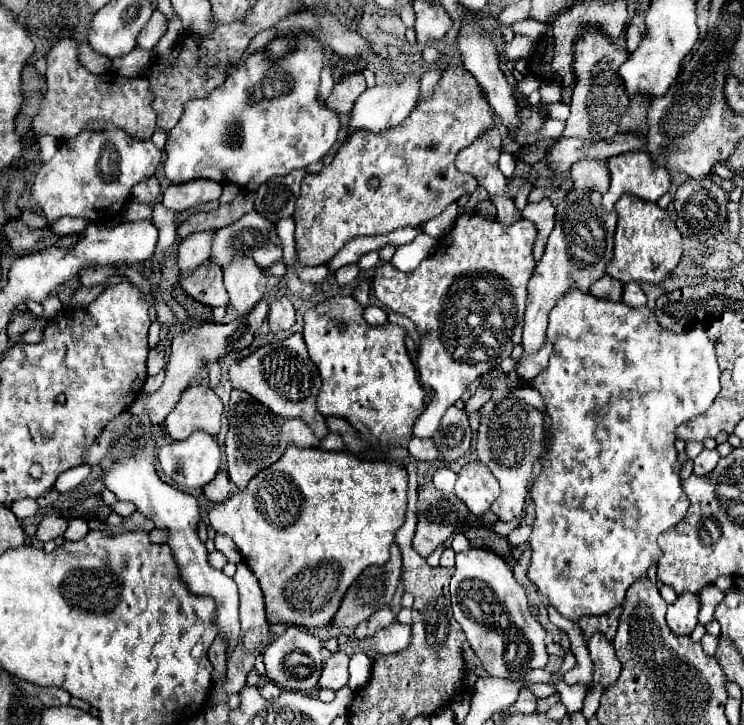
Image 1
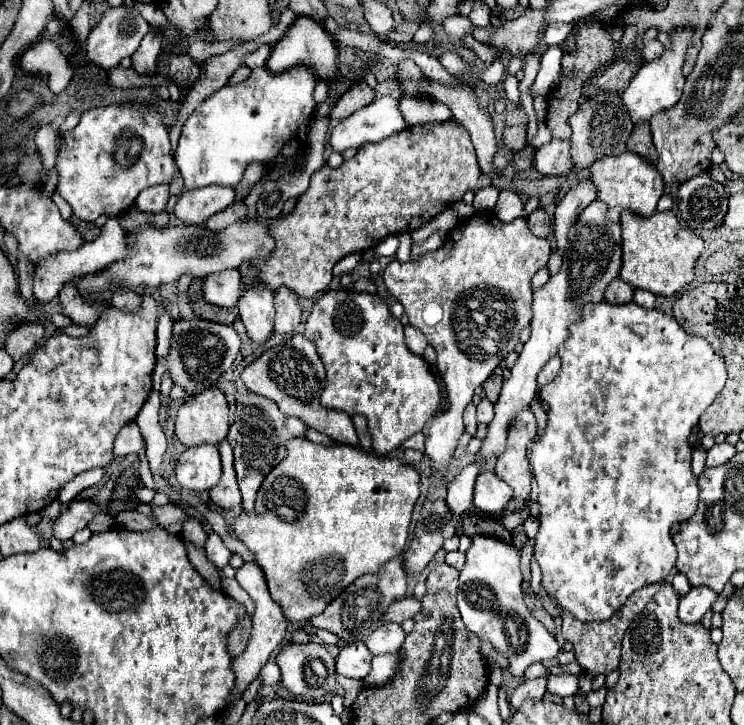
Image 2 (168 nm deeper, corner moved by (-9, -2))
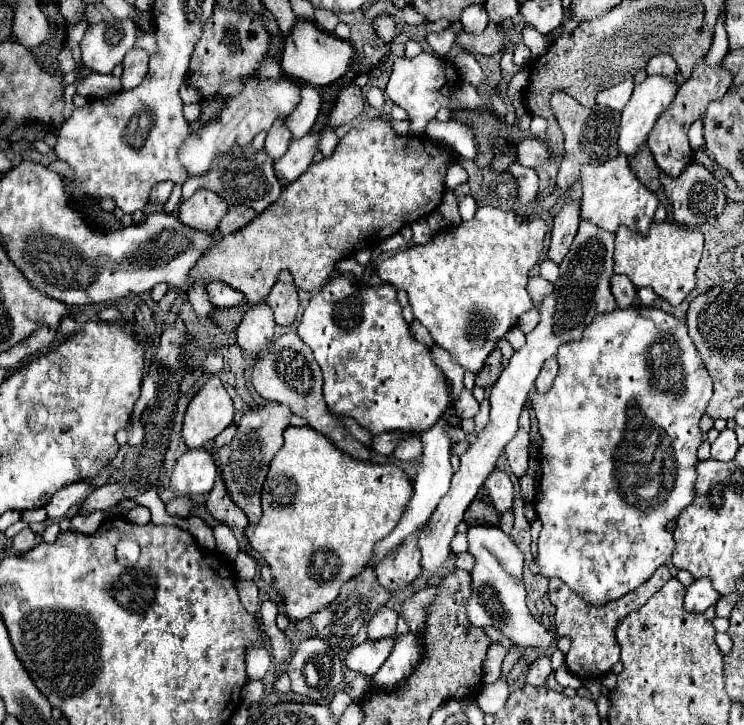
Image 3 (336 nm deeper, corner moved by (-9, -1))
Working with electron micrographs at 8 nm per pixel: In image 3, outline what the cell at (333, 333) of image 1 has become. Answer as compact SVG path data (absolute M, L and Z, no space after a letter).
M335 277L307 303L297 325L297 335L311 347L323 371L323 395L329 411L353 417L363 429L373 435L385 431L423 433L441 419L451 405L447 379L435 365L431 349L413 339L407 321L401 315L397 289L393 285L355 287L345 277Z

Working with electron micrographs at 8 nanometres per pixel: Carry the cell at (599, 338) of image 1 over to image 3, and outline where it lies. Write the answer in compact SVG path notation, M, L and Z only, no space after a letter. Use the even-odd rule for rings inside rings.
M627 307L627 309L615 309L605 315L597 315L591 325L585 327L583 337L579 341L571 341L559 347L557 351L559 361L559 373L555 377L555 383L549 393L533 395L533 409L537 413L539 421L539 433L542 437L541 445L541 483L537 491L537 515L543 523L543 529L539 533L537 541L537 563L541 567L543 577L559 577L565 581L577 595L581 595L587 603L593 605L605 605L607 601L619 599L621 595L633 591L641 583L645 583L653 571L667 563L667 559L673 553L675 541L673 535L667 531L667 523L671 519L677 519L677 515L693 503L693 485L695 485L695 465L697 465L697 449L703 441L699 431L699 419L705 413L705 407L711 399L711 379L709 373L693 347L691 337L687 335L687 325L683 319L677 319L661 309L653 307ZM663 387L683 387L683 391L665 391Z

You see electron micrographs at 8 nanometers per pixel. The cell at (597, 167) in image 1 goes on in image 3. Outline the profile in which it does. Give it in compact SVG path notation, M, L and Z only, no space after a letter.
M579 201L563 205L563 209L557 213L553 221L553 231L551 231L551 243L547 249L547 259L553 263L561 263L563 257L567 255L571 241L577 233L581 215L579 215Z

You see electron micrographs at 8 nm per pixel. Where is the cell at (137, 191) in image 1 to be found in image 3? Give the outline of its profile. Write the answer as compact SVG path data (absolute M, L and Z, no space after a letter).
M163 181L163 183L157 183L153 189L151 189L151 195L149 195L149 201L151 203L165 203L171 195L171 189L173 189L173 181Z

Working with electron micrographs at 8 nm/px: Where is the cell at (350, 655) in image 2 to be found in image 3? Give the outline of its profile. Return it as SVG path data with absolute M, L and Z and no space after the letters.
M397 635L377 639L377 641L365 641L359 647L353 647L345 659L345 665L353 671L359 671L367 677L373 677L377 669L385 663L385 659L391 655L391 649L397 641Z

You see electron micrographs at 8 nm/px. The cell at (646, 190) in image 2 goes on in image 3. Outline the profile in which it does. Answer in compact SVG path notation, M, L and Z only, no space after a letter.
M621 155L615 159L609 159L603 165L585 165L581 169L579 181L583 187L581 219L587 219L593 225L597 225L609 233L615 233L619 225L625 225L641 235L645 235L649 231L653 213L659 205L659 199L655 193L651 193L647 187L643 187L637 181L633 171L629 169L629 163L625 163L625 159L621 159Z

